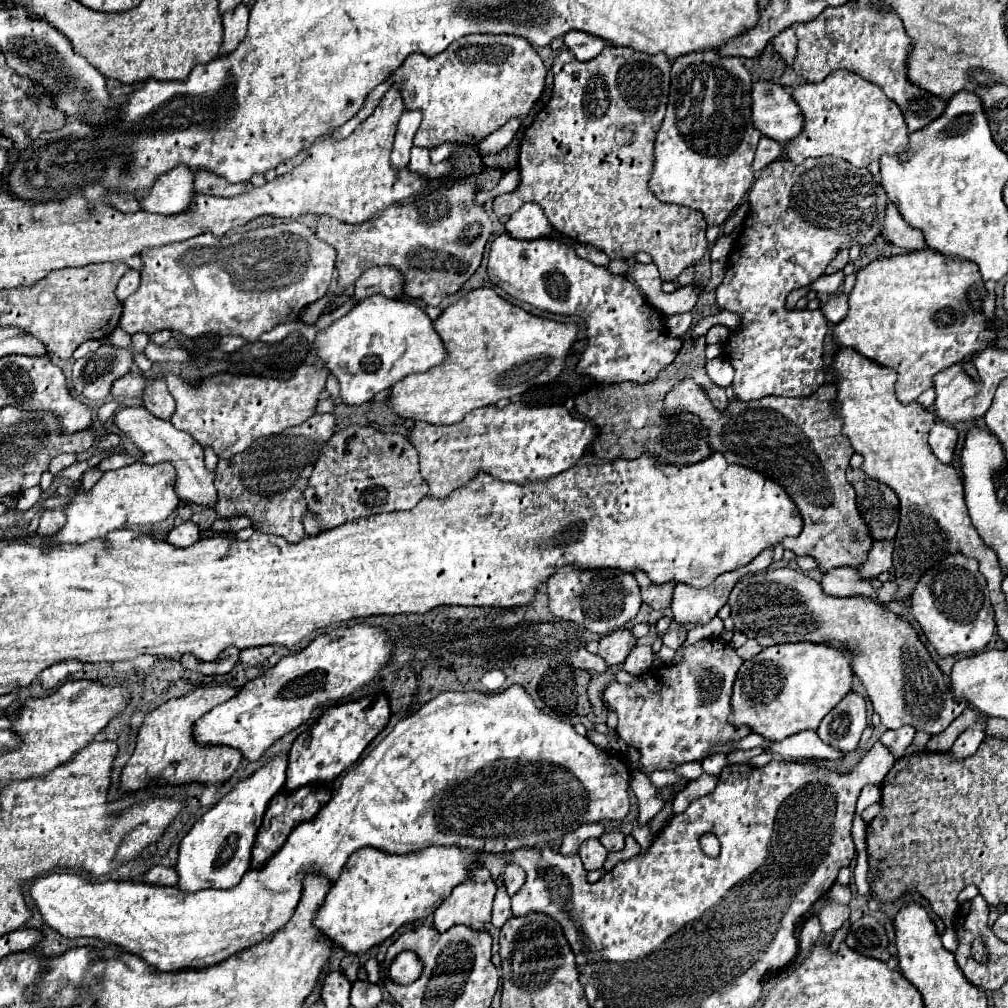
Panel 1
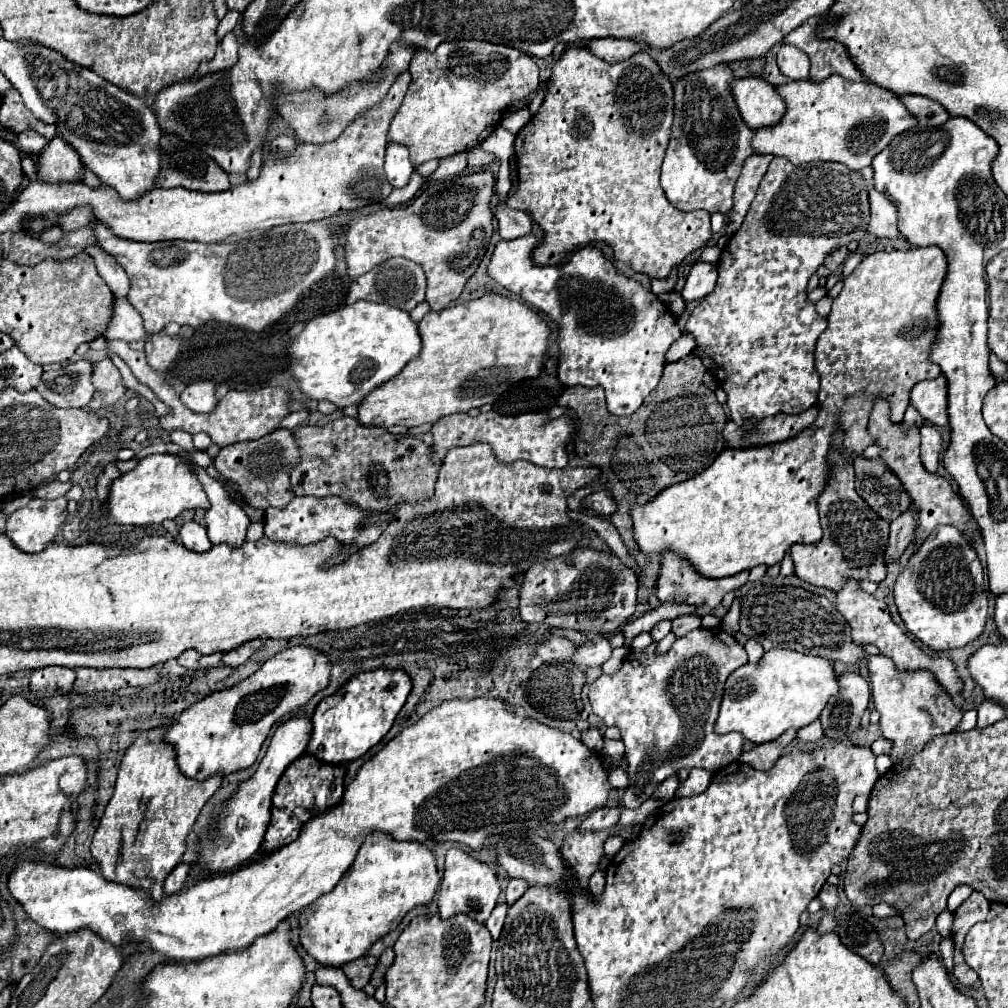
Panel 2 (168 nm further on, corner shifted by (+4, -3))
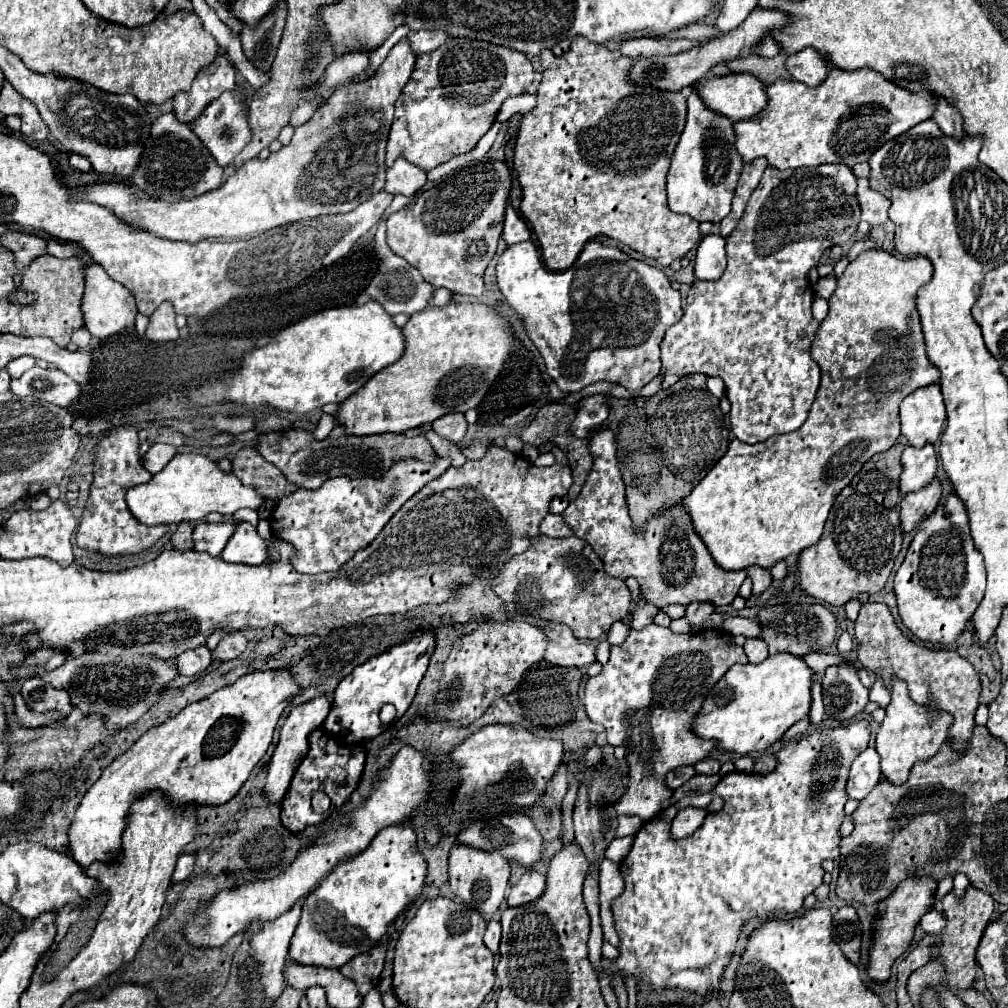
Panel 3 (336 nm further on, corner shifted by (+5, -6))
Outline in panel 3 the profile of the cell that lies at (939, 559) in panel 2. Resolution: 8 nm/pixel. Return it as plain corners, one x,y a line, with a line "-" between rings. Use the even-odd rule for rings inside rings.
952,494
916,530
906,560
894,576
894,594
902,624
922,642
952,644
972,620
986,586
982,554
974,548
968,516
960,498

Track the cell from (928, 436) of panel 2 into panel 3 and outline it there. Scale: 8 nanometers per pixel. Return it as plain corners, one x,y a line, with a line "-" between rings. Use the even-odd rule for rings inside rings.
906,444
902,454
902,476
900,476
900,494
910,494
928,486
936,474
936,450
932,444
922,448

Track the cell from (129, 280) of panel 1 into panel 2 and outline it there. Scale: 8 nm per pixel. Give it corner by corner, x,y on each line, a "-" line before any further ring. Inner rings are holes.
97,245
85,247
85,253
93,257
99,275
105,279
105,283
111,287
111,291
117,297
127,297
127,293
129,293
129,277
125,273
125,269
117,263
117,259
113,259
105,251
101,251
101,247
97,247

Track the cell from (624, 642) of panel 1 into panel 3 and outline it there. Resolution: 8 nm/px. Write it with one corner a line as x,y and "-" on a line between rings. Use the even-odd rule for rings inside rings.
540,622
540,628
548,634
548,650
544,660
550,664
582,668
596,662
596,646
592,642
578,640
568,626
558,622

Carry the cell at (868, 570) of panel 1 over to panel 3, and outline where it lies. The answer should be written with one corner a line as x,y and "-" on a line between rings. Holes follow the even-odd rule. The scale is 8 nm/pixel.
932,480
932,484
928,484
924,490
912,492
902,498
902,502
900,502
900,528
904,534
918,528
920,522
924,518
928,518
928,514
932,514
932,510
936,510
940,494
942,494
940,482

